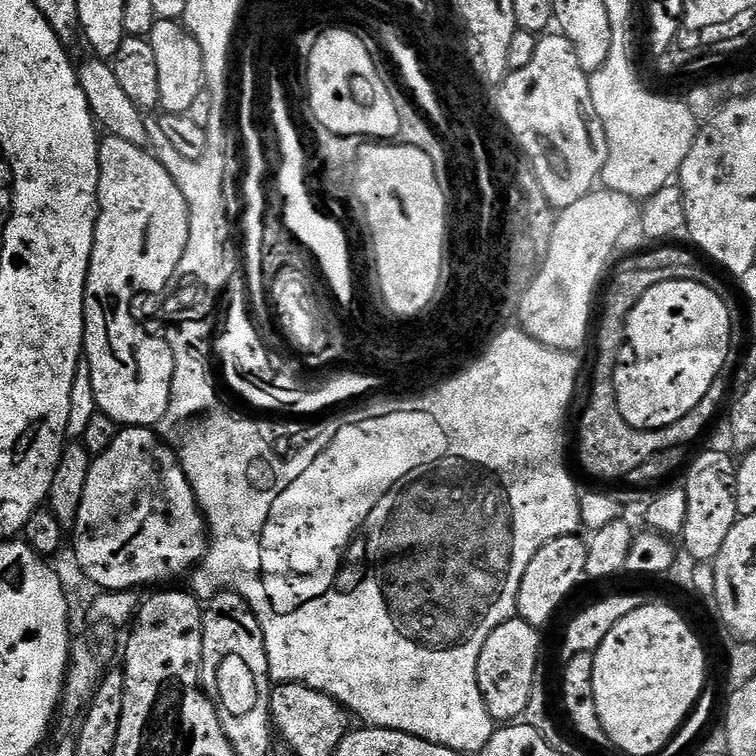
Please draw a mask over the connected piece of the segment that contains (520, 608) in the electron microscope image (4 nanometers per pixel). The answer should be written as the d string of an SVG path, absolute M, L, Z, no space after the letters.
M579 535L554 538L554 542L546 542L534 558L530 558L530 566L526 566L526 574L522 574L522 586L518 590L516 610L519 619L525 620L536 629L543 629L543 624L552 620L552 615L564 604L564 599L579 586L585 583L586 554L588 545Z

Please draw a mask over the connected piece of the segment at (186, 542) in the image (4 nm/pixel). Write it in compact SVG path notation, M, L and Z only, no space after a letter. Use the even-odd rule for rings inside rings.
M127 426L121 427L108 449L93 459L74 531L78 562L101 590L109 592L140 590L143 584L160 586L163 580L176 580L183 572L191 573L208 552L210 539L204 514L179 458L152 428Z

